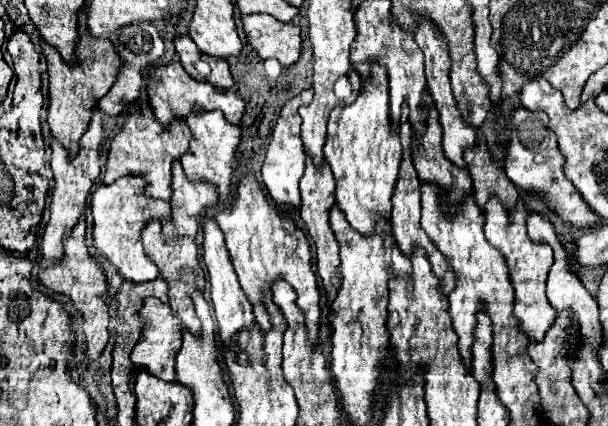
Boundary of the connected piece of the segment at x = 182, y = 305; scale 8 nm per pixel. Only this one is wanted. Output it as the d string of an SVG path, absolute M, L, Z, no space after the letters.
M151 221L145 229L143 229L143 245L145 251L149 253L149 257L153 259L153 263L161 269L161 277L167 281L169 285L169 305L171 309L181 317L183 325L193 333L193 335L201 335L201 323L199 317L195 315L195 305L191 301L191 295L195 291L203 291L205 289L205 273L201 269L199 263L199 255L197 255L197 245L195 241L183 237L177 241L167 243L161 235L161 223L159 221Z

